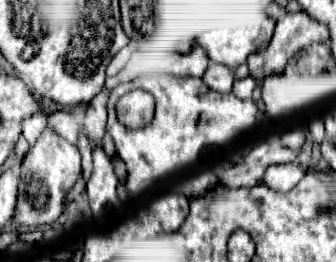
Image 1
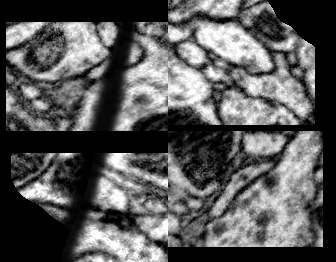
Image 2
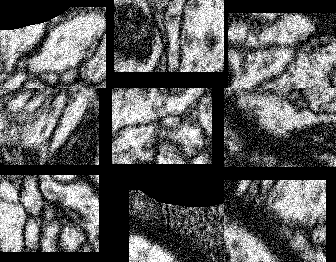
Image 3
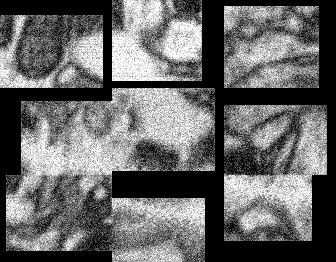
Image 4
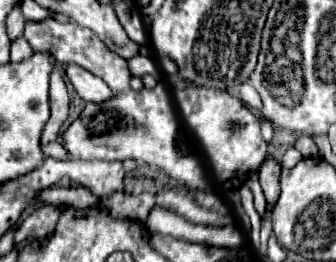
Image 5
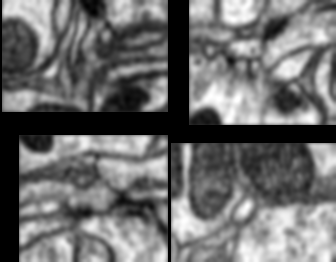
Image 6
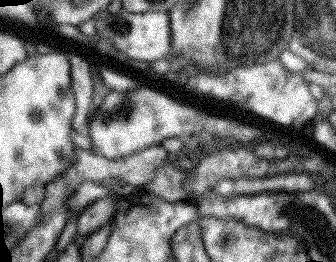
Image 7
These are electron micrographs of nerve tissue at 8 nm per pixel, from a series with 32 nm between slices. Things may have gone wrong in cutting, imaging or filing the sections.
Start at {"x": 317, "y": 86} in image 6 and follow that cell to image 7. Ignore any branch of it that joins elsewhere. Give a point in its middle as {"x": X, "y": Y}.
{"x": 80, "y": 71}

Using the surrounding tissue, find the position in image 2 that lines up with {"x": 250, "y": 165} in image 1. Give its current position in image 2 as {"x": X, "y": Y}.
{"x": 165, "y": 225}

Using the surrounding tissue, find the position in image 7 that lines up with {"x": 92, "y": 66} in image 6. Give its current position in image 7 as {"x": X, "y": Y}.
{"x": 318, "y": 166}

